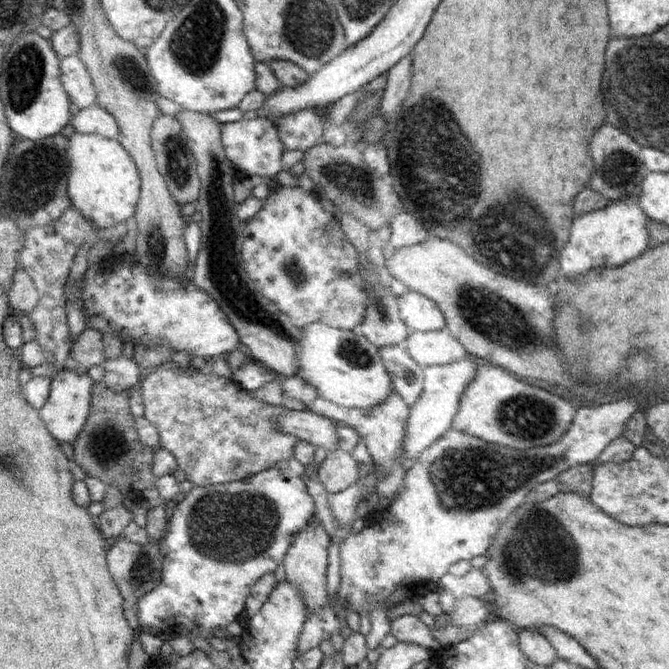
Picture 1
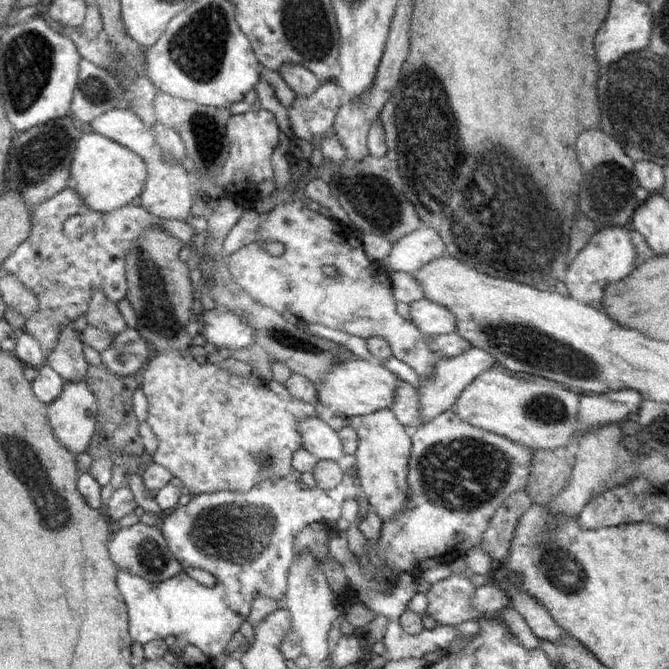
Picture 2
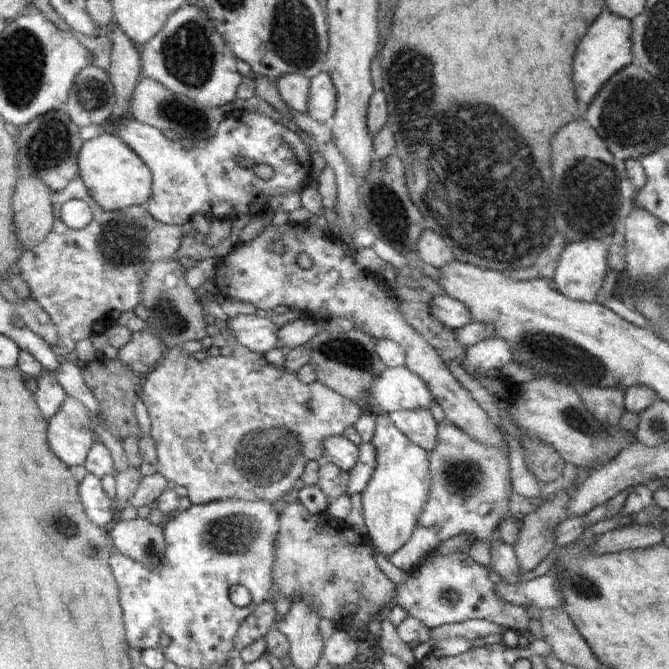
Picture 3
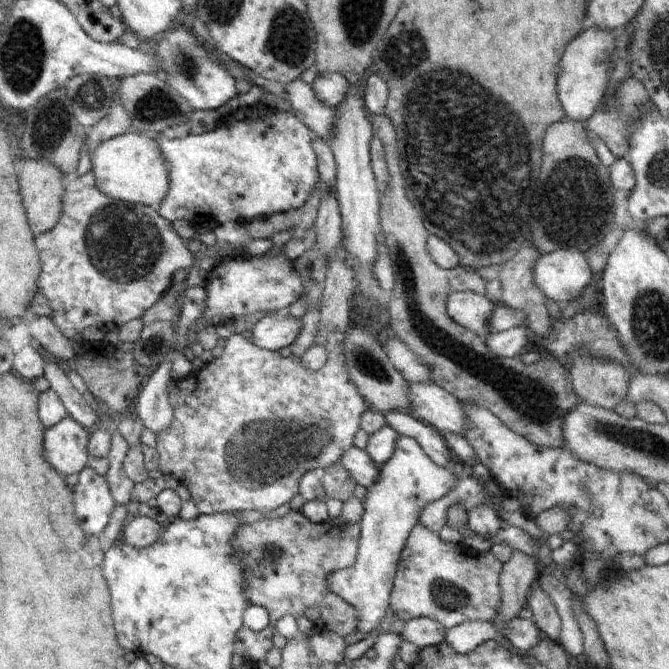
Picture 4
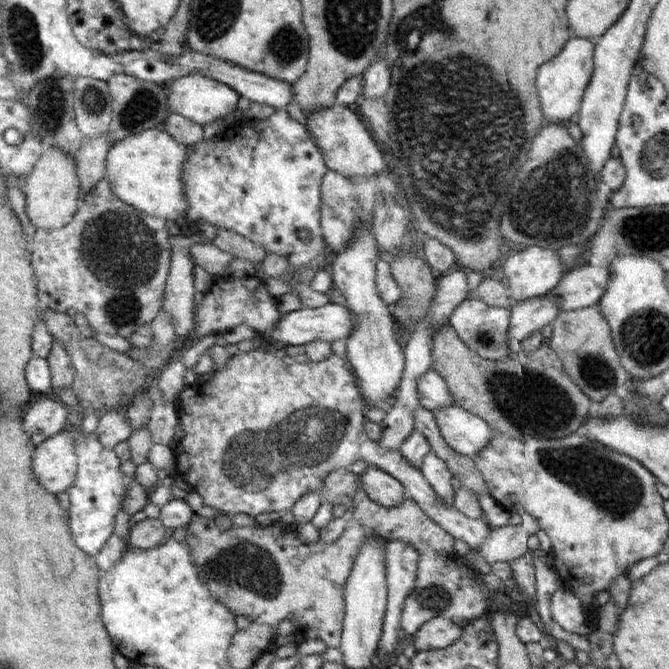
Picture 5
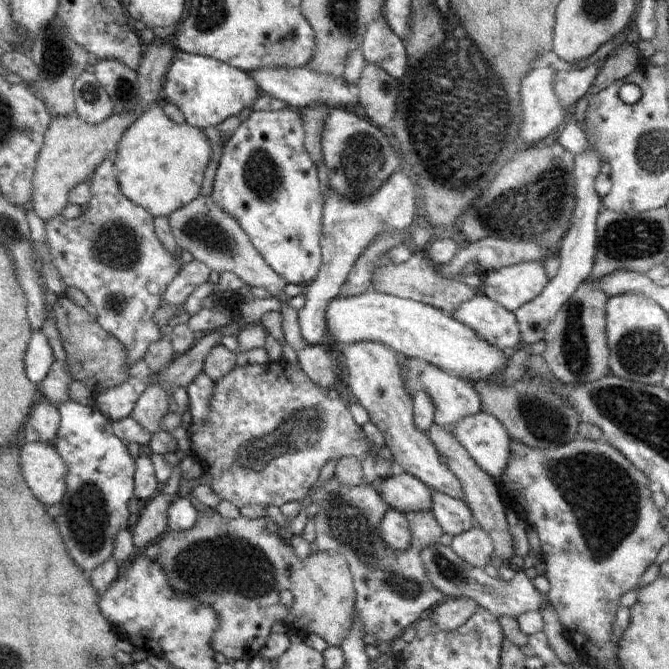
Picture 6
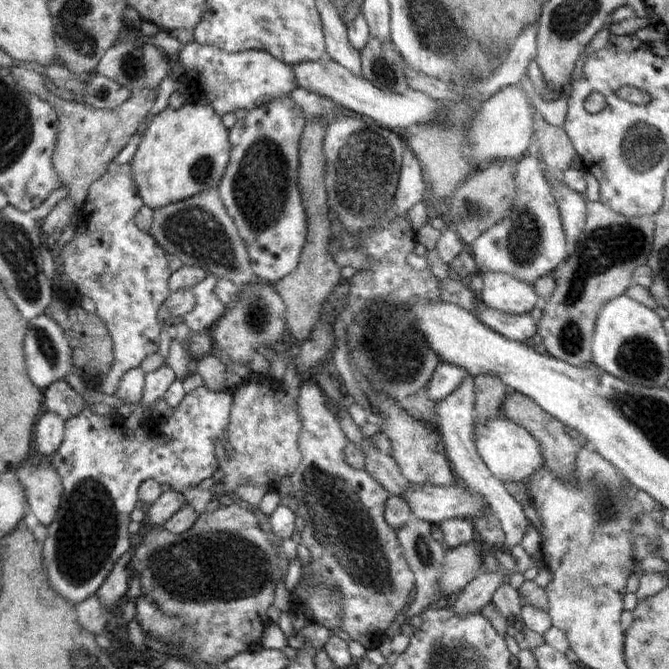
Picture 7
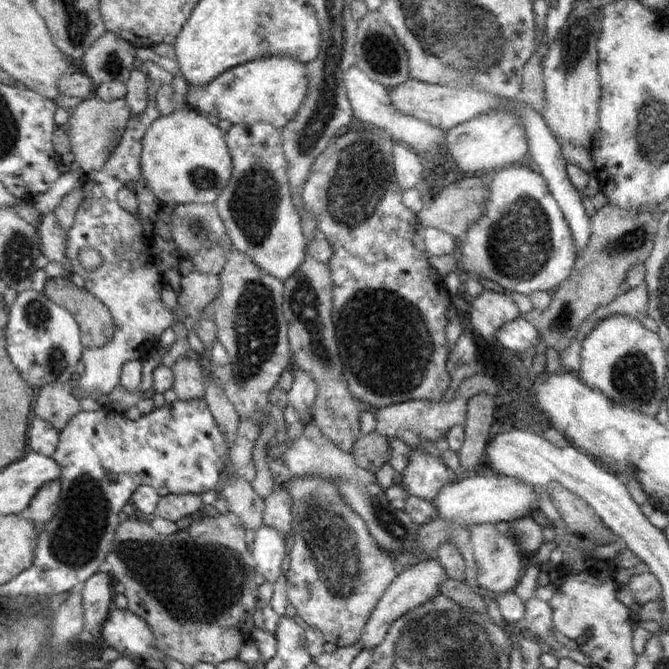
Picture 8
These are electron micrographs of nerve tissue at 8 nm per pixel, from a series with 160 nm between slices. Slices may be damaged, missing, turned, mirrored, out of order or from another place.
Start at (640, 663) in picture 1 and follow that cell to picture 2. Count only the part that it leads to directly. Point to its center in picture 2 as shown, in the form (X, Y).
(656, 610)

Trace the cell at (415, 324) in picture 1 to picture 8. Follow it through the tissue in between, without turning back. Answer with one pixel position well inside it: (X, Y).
(517, 336)

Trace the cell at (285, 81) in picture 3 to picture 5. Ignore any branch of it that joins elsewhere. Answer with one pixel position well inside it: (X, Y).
(349, 150)

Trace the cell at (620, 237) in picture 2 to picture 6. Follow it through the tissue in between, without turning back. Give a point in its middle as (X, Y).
(513, 287)

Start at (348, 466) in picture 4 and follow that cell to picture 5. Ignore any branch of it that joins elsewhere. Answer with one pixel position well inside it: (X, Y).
(380, 486)

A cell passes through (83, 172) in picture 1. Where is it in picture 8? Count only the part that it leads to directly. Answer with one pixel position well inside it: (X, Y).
(187, 161)

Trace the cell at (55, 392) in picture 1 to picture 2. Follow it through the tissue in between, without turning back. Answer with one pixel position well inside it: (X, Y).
(73, 416)

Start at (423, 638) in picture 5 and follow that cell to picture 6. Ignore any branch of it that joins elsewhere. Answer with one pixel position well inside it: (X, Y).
(453, 614)

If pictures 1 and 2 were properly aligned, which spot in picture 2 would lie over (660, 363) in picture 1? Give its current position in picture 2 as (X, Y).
(659, 360)

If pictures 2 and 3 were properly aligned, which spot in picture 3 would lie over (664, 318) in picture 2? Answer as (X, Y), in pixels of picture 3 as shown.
(660, 313)

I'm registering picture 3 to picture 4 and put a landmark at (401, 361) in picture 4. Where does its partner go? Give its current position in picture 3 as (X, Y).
(401, 361)

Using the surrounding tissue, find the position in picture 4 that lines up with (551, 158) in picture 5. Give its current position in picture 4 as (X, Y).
(551, 164)

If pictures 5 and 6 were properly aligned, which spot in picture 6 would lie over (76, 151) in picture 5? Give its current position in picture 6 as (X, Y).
(76, 145)

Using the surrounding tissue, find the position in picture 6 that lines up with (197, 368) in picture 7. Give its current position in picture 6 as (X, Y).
(199, 367)

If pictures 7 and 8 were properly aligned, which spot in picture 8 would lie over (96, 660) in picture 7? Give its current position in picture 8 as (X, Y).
(95, 640)

